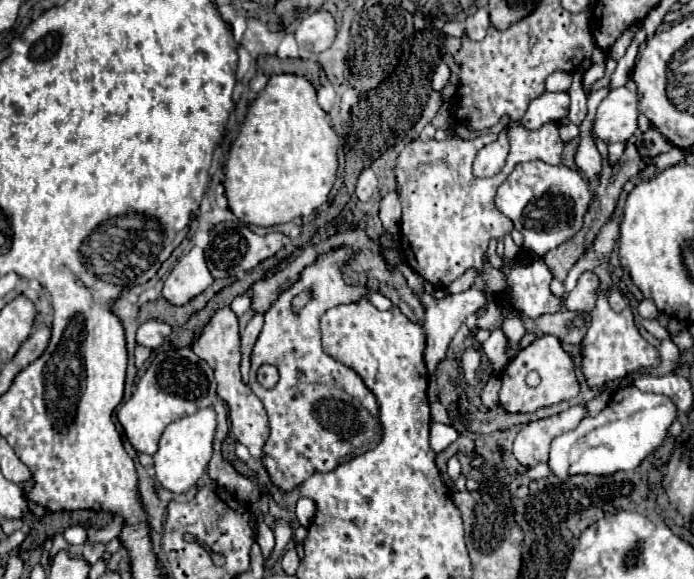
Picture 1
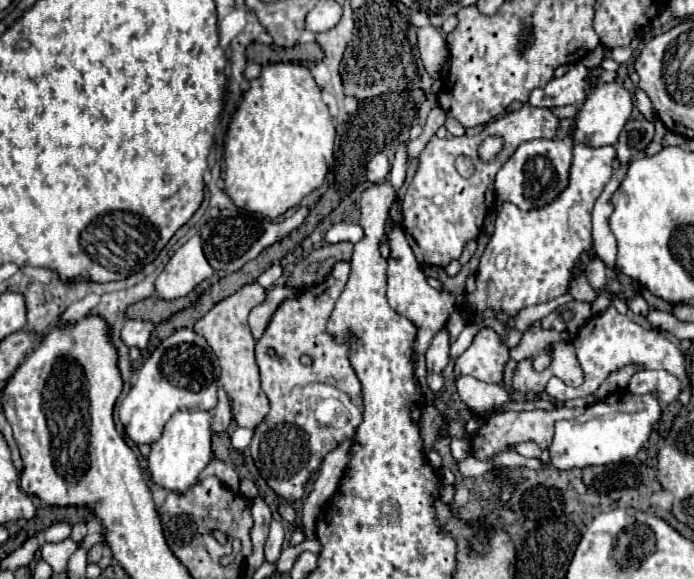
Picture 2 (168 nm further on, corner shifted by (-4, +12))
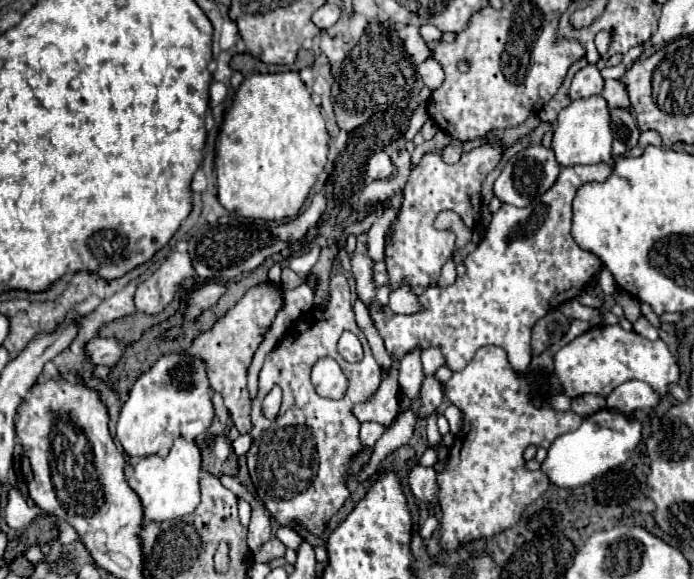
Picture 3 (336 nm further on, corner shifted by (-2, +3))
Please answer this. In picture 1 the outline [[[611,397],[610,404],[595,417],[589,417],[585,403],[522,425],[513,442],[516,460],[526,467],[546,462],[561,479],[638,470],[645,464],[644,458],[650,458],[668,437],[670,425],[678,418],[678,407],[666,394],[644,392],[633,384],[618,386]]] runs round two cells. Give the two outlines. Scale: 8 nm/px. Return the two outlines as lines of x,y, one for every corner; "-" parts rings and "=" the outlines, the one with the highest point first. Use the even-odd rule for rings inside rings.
633,384
618,386
612,392
610,404
595,417
582,419
580,425
552,440
549,448
549,467
558,478
565,479
574,475
612,475
619,471
635,471
645,464
644,458
650,458
661,447
669,435
670,425
677,421
678,407
666,394
644,392
=
585,403
571,406
549,418
522,425
513,442
516,460
526,467
534,467
542,462
548,463
552,440
574,430
586,417
589,417
589,412

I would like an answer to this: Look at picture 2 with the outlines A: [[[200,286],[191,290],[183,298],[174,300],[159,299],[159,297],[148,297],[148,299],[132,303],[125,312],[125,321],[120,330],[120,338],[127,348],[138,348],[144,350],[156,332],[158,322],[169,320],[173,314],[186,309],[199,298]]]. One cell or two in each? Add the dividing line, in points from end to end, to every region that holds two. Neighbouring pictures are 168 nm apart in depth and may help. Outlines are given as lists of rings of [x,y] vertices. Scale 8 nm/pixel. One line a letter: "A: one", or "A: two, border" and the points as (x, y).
A: two, border (125, 319), (145, 319), (155, 325)

